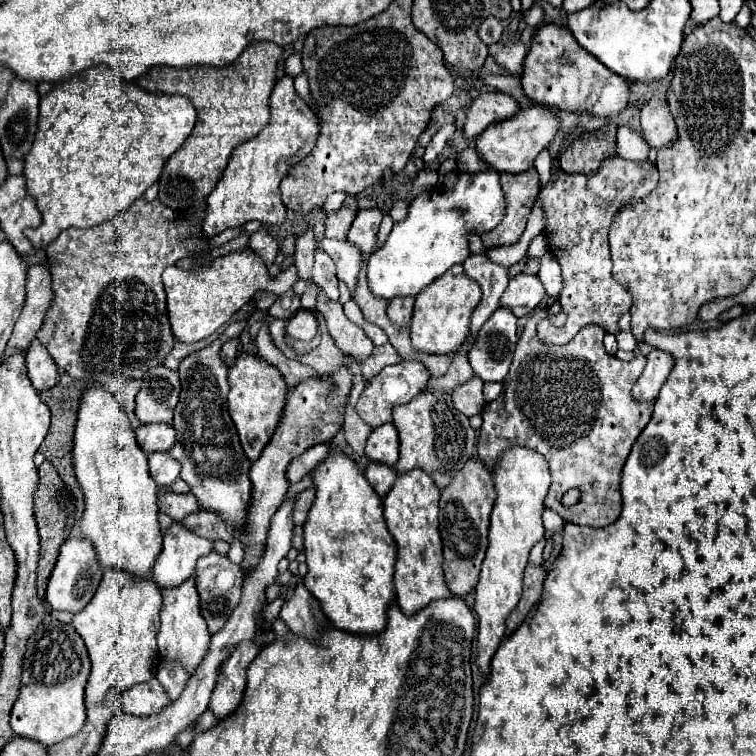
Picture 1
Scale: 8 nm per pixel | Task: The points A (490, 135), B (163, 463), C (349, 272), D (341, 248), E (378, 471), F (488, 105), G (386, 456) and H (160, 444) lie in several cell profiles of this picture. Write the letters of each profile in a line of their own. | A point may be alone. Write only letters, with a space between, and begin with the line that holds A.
A
B
C D
E
F
G
H

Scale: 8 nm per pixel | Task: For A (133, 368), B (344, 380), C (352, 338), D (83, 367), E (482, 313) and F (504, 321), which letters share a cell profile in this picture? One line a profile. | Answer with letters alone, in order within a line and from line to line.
A D
B
C
E
F

